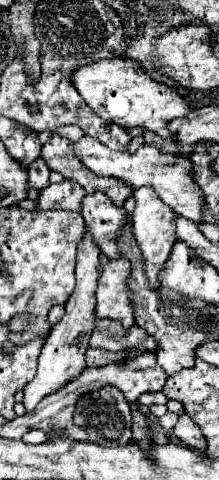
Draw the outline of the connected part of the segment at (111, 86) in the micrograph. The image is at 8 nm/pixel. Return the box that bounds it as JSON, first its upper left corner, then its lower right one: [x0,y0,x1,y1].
[71,57,191,139]

